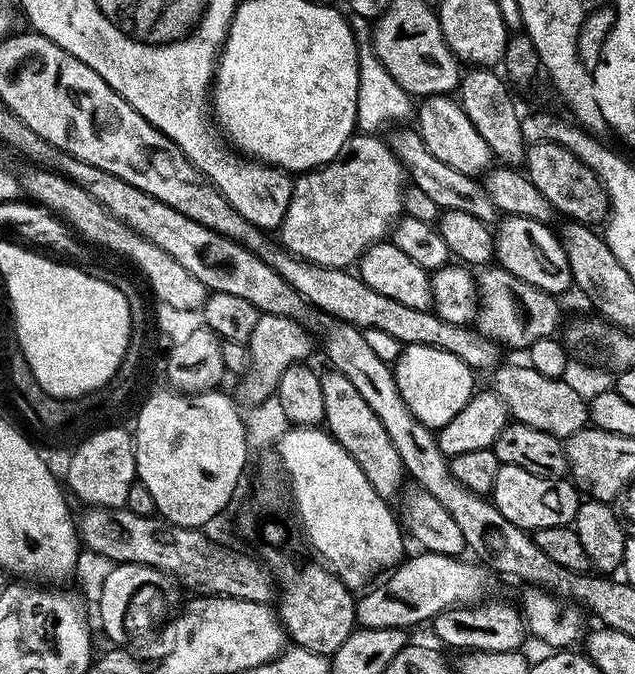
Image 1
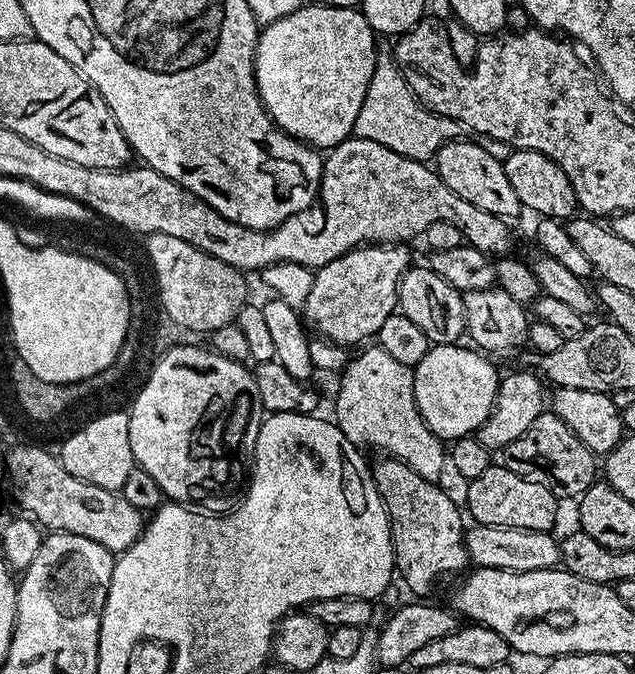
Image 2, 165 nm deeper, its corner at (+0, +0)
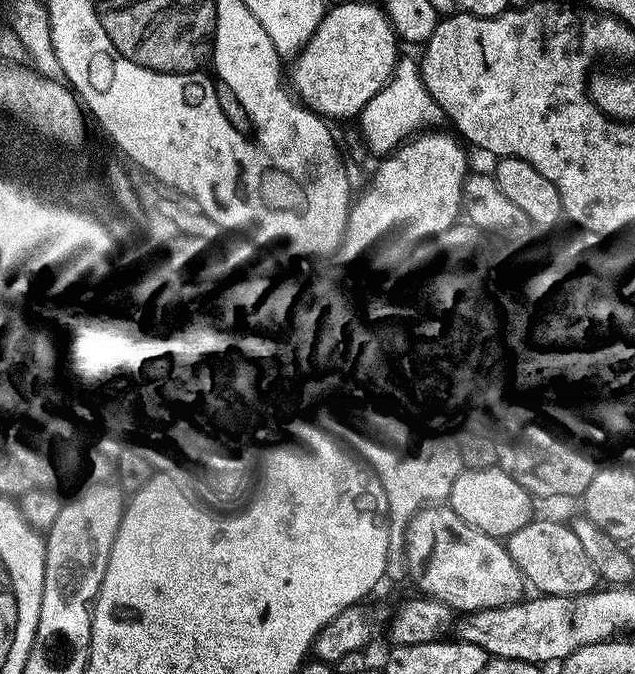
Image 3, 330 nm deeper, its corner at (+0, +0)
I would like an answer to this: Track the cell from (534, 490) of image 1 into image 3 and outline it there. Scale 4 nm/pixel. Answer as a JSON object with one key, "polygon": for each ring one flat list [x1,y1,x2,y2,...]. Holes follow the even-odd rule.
{"polygon":[[503,467,487,468,486,470,470,470,464,468,454,480,447,507,462,518,470,526,482,530,482,534,490,534,497,538,506,538,514,534,514,530,522,530,534,518,532,512,534,497,526,491]]}

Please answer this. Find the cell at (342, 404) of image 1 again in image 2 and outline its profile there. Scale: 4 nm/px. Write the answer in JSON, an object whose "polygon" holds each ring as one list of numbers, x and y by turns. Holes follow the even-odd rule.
{"polygon":[[383,459,371,465,372,481,388,511,395,571,410,591,424,598,443,576,463,573,469,567,468,548,464,544,465,517,462,512,460,517,455,502,439,488,439,483,420,477,400,460]]}

